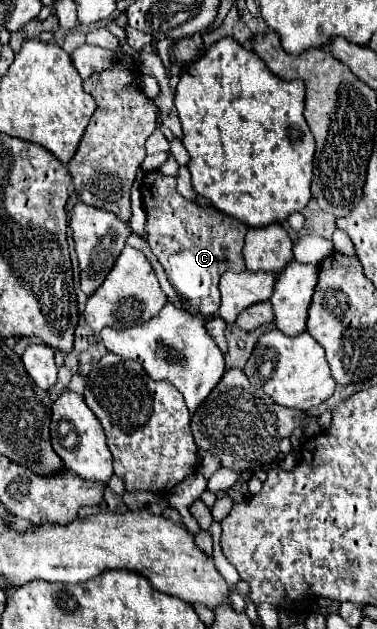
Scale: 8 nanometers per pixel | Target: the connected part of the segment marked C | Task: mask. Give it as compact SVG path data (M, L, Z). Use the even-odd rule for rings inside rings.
M150 172L142 184L142 202L148 216L148 244L158 262L164 266L174 290L186 298L186 302L202 312L214 316L220 308L220 276L228 270L246 270L242 258L242 246L246 226L208 204L196 204L176 192L176 180L162 172Z

